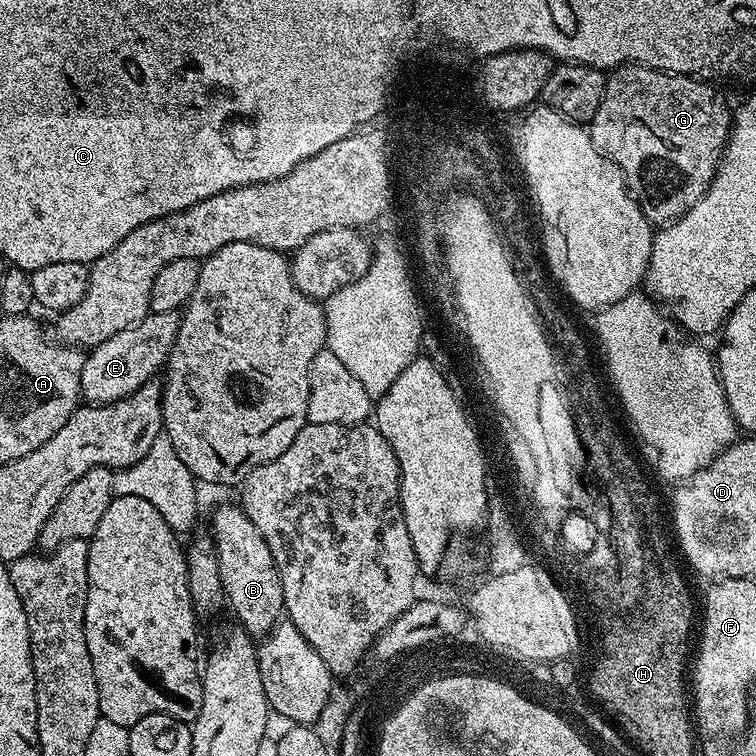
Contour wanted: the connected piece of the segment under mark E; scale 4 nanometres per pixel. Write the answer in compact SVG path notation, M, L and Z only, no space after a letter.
M154 312L126 330L118 330L114 338L97 344L87 353L82 366L80 395L89 405L109 404L126 398L153 379L156 371L163 369L168 362L174 342L180 329L180 312Z

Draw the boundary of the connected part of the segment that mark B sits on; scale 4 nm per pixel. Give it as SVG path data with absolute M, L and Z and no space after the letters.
M232 502L222 505L213 514L210 539L216 546L224 599L236 615L235 623L253 638L267 636L280 623L285 610L282 578L278 574L274 554L270 554L270 546L266 546L266 538L262 538L258 526L246 518L239 503Z

